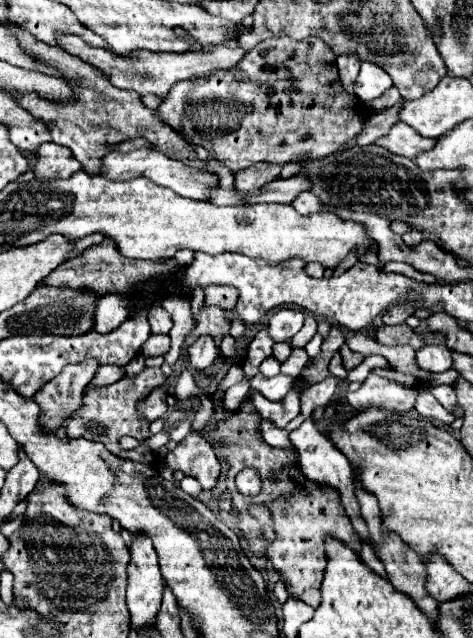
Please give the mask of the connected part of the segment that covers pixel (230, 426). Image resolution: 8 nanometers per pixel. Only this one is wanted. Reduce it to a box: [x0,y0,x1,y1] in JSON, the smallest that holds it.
[202,398,362,608]

